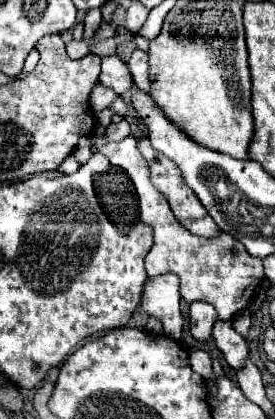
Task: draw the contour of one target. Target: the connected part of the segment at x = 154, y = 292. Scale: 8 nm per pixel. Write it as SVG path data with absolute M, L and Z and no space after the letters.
M160 274L148 278L144 284L140 306L144 314L164 324L168 338L180 340L184 320L180 314L178 278L174 274Z

